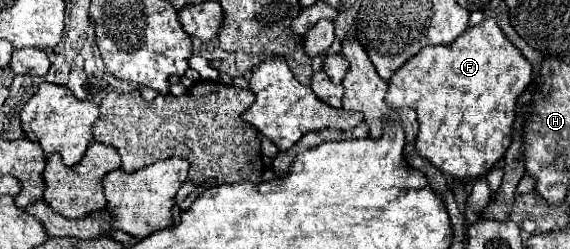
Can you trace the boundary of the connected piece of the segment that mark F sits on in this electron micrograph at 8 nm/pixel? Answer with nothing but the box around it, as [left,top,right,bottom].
[386,19,532,181]

